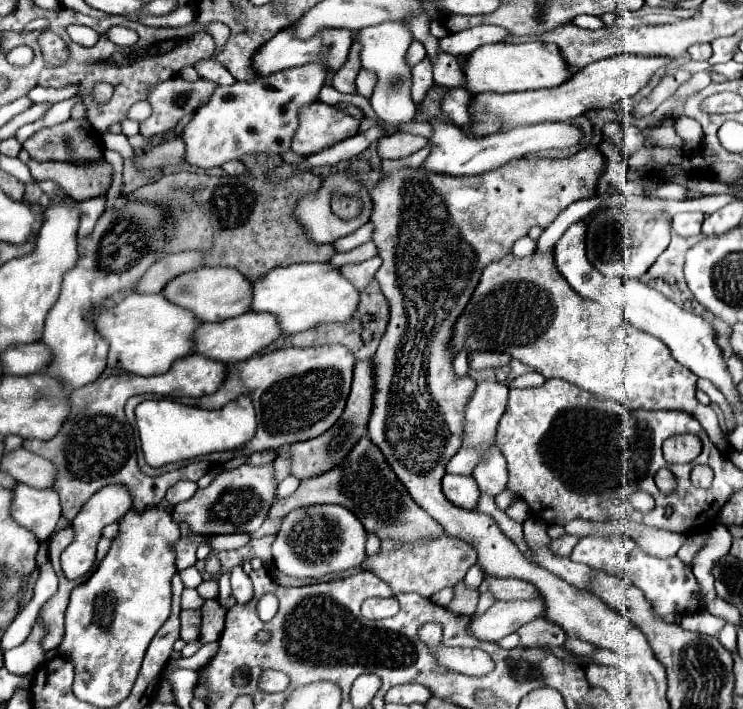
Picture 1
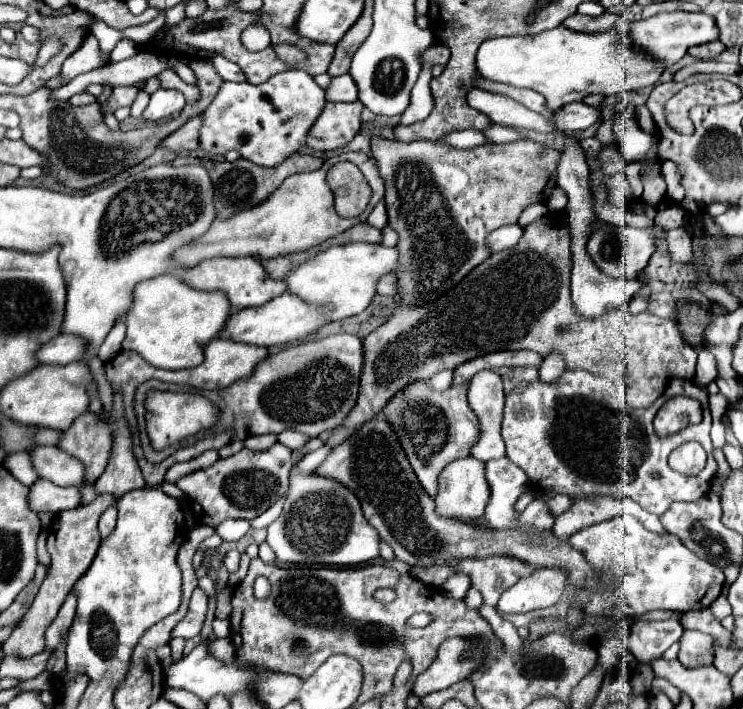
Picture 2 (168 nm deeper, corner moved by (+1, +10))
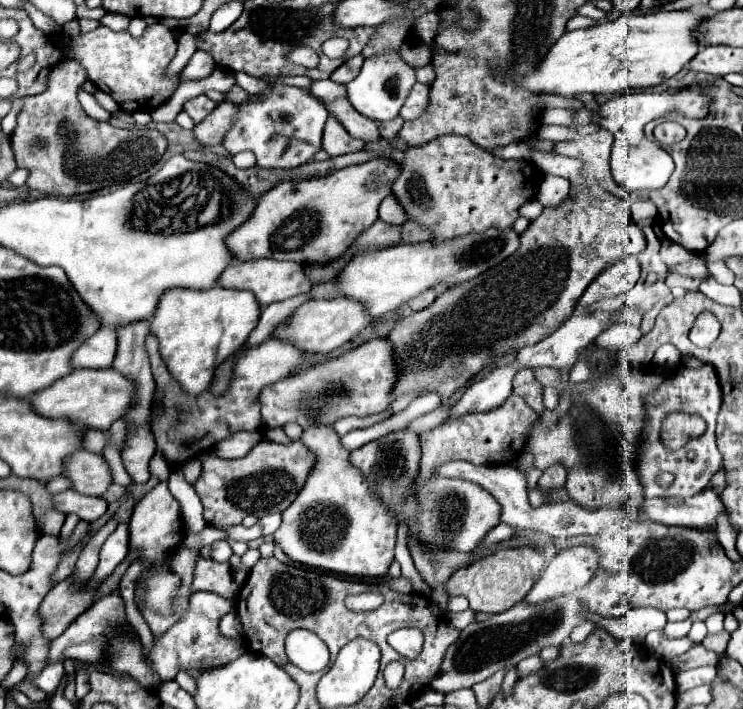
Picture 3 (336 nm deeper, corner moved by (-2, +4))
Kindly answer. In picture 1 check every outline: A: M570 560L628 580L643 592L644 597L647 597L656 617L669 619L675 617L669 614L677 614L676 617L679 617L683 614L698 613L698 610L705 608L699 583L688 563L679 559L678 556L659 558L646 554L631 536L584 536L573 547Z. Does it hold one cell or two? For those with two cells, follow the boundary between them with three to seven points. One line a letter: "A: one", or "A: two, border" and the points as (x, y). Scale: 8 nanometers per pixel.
A: one

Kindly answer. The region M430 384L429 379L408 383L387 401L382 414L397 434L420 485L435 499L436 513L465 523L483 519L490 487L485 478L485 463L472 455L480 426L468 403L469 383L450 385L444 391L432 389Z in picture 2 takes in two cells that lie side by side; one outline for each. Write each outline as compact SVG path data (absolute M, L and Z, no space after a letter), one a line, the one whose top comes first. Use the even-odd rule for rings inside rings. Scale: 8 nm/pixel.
M429 379L408 383L387 401L382 414L397 434L420 485L435 499L442 469L453 460L467 458L472 454L473 444L480 435L480 426L468 403L469 383L450 385L444 391L432 389L430 384Z
M471 454L467 458L453 460L442 469L438 477L438 494L435 497L436 513L449 520L469 523L483 519L490 499L490 487L485 478L485 463Z

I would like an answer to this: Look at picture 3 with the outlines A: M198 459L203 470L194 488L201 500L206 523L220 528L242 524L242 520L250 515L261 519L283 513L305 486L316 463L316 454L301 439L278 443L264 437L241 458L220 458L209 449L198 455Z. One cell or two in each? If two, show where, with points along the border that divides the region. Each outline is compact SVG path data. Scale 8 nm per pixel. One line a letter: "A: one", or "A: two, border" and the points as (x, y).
A: one

